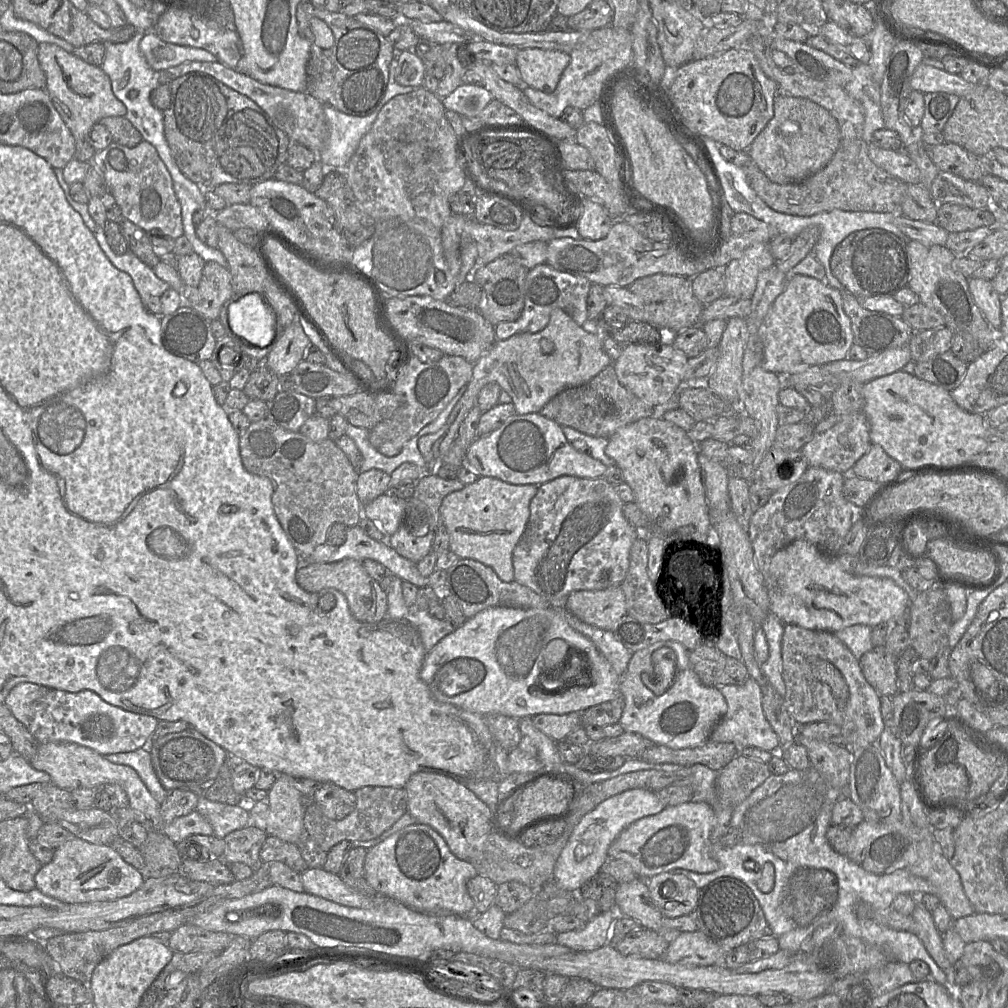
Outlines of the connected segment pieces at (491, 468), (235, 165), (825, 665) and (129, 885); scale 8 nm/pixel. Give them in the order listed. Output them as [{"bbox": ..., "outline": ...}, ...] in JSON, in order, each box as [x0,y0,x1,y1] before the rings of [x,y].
[{"bbox":[466,413,608,485],"outline":[[[540,413],[514,414],[498,429],[478,436],[467,450],[466,461],[480,476],[519,485],[542,485],[560,476],[601,478],[608,468],[600,460],[576,450],[566,438],[562,426]]]},{"bbox":[163,72,292,189],"outline":[[[201,72],[187,73],[168,85],[171,103],[163,111],[164,136],[184,176],[203,189],[214,189],[224,183],[255,185],[274,179],[277,169],[286,162],[287,150],[292,142],[254,101]]]},{"bbox":[781,624,886,749],"outline":[[[785,624],[781,641],[782,678],[786,685],[785,707],[796,725],[830,721],[842,727],[846,747],[858,749],[878,743],[886,722],[881,714],[880,695],[865,679],[859,660],[834,633]]]},{"bbox":[35,838,144,903],"outline":[[[73,838],[60,844],[50,863],[35,875],[36,889],[64,903],[110,901],[126,897],[144,882],[142,873],[131,866],[110,845]]]}]

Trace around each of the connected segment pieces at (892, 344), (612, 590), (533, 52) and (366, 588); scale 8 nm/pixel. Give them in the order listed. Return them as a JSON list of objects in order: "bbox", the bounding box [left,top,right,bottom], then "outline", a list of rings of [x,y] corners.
[{"bbox":[840,291,915,355],"outline":[[[847,291],[840,292],[843,310],[850,319],[854,343],[861,346],[868,355],[879,354],[885,350],[899,348],[908,344],[915,331],[900,316],[865,309],[855,296]]]},{"bbox":[566,586,627,631],"outline":[[[620,586],[572,592],[567,598],[566,609],[581,621],[605,631],[614,631],[619,621],[627,615],[626,599]]]},{"bbox":[515,48,569,93],"outline":[[[526,48],[518,49],[515,65],[524,86],[551,93],[569,62],[569,54],[558,50]]]},{"bbox":[296,558,387,623],"outline":[[[347,558],[333,563],[315,563],[301,559],[296,580],[300,587],[311,593],[320,592],[325,588],[337,589],[346,597],[351,614],[360,622],[378,623],[387,617],[387,593],[379,582],[367,573],[361,561]]]}]

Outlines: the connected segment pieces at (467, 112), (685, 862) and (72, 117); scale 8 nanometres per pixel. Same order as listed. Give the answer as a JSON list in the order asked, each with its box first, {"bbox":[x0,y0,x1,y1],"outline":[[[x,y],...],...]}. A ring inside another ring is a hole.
[{"bbox":[442,83,492,117],"outline":[[[462,83],[442,99],[442,104],[461,117],[477,117],[492,99],[492,94],[483,86]]]},{"bbox":[608,801,719,880],"outline":[[[704,801],[666,806],[661,812],[638,819],[626,827],[611,843],[608,857],[629,863],[638,877],[645,880],[678,868],[697,873],[714,872],[719,868],[711,855],[710,834],[714,820],[713,807]]]},{"bbox":[37,43,127,141],"outline":[[[40,43],[37,57],[46,76],[45,90],[76,141],[88,139],[95,124],[106,117],[125,117],[127,109],[112,92],[111,81],[101,67],[90,65],[61,47]]]}]

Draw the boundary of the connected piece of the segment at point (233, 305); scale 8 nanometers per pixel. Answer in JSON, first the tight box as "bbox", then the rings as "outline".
{"bbox":[228,293,275,347],"outline":[[[249,293],[233,297],[228,305],[228,322],[231,330],[255,347],[273,343],[275,316],[262,294]]]}

